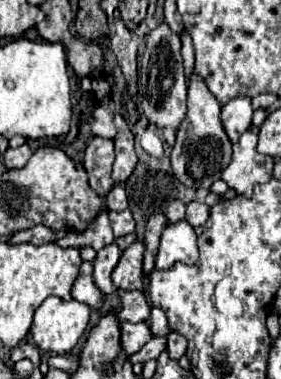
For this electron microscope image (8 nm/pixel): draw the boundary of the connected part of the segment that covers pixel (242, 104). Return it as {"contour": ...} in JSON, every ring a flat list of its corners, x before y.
{"contour":[[237,97,223,105,221,109,221,123,231,143,237,143,241,133,245,133,251,127,251,99,249,97]]}

